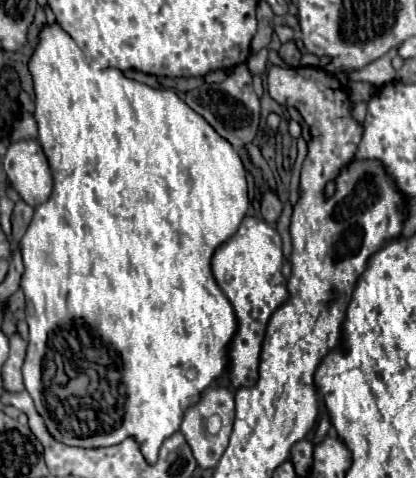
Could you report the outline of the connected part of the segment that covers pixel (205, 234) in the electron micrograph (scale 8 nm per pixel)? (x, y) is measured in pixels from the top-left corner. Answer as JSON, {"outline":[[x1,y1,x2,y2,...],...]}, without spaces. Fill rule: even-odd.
{"outline":[[55,22,47,24,39,32,39,44,33,50,29,58,29,72,33,76,33,90,35,90,35,122,39,126,39,144,43,146,43,152,49,160,51,172,53,172,53,192,49,200,35,208,33,220,25,232,25,236,19,242,25,272,21,280,21,290,25,292,25,314,29,324,29,346,27,346,27,358,23,364,23,380,25,388,35,400,37,412,41,416,47,416,49,432,69,444,69,446,83,446,83,448,95,448,95,446,113,446,123,442,127,436,135,436,135,440,141,444,141,452,147,462,155,462,159,448,165,438,169,438,173,432,179,430,183,412,193,406,201,392,221,374,227,370,227,348,229,342,237,330,237,320,233,314,233,308,219,286,215,286,215,278,211,274,211,256,215,248,219,248,225,240,229,240,235,230,239,228,247,208,247,180,245,180,245,168,239,158,239,154,233,150,229,142,223,142,195,110,191,110,173,90,167,88,151,88,147,84,135,82,127,78,117,68,107,68,101,72,93,72,79,50,79,46,73,42,73,38],[77,358,77,378,69,382,53,382,57,376,53,368,59,368,61,364,43,366,43,362,57,362],[101,362,107,362,107,380,105,370,101,370]]}

